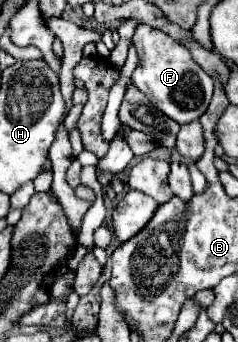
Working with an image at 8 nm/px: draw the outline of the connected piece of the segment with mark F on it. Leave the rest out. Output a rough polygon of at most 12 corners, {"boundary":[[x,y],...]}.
{"boundary":[[139,24],[131,82],[179,124],[199,120],[211,76],[185,46]]}

